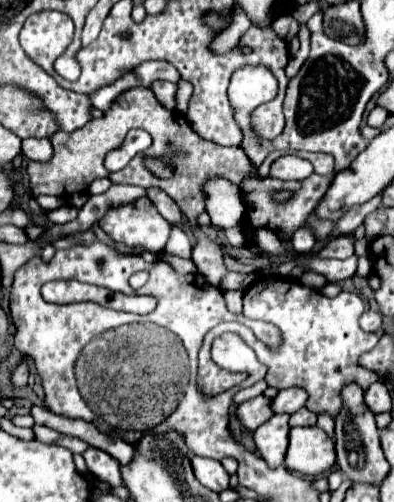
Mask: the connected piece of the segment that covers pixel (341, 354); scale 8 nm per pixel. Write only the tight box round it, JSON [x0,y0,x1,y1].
[244,277,378,415]

